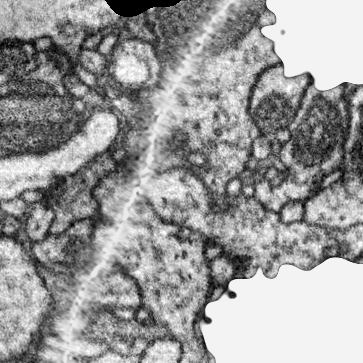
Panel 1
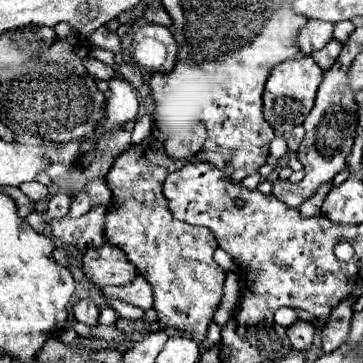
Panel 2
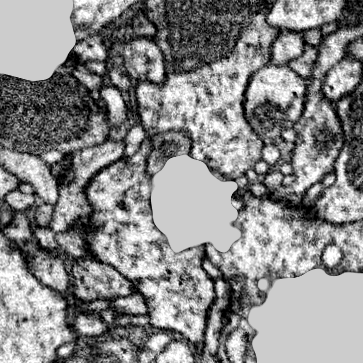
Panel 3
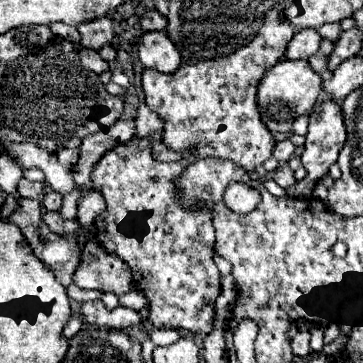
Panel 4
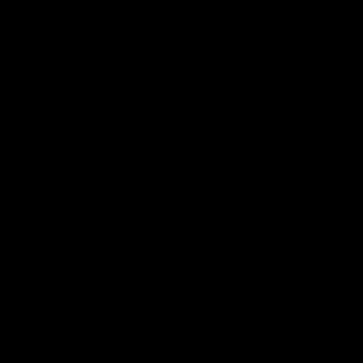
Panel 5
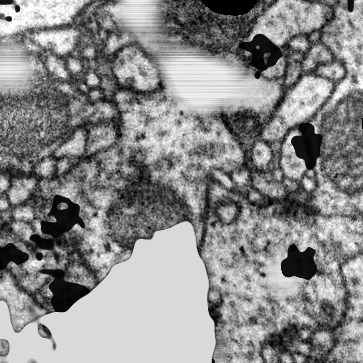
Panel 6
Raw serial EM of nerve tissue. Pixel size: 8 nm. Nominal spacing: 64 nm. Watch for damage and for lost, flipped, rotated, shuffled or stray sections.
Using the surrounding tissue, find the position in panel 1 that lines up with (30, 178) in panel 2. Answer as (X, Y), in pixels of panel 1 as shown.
(9, 194)

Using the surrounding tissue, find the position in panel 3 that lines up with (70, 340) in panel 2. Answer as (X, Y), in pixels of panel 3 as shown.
(68, 355)

